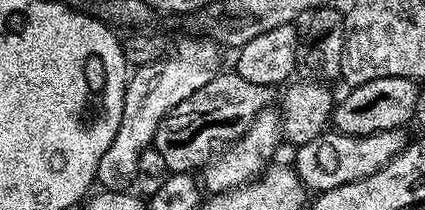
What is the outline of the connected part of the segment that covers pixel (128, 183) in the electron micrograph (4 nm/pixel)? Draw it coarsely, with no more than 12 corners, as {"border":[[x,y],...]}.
{"border":[[191,34],[131,72],[98,161],[128,191],[162,117],[221,74],[221,44]]}

